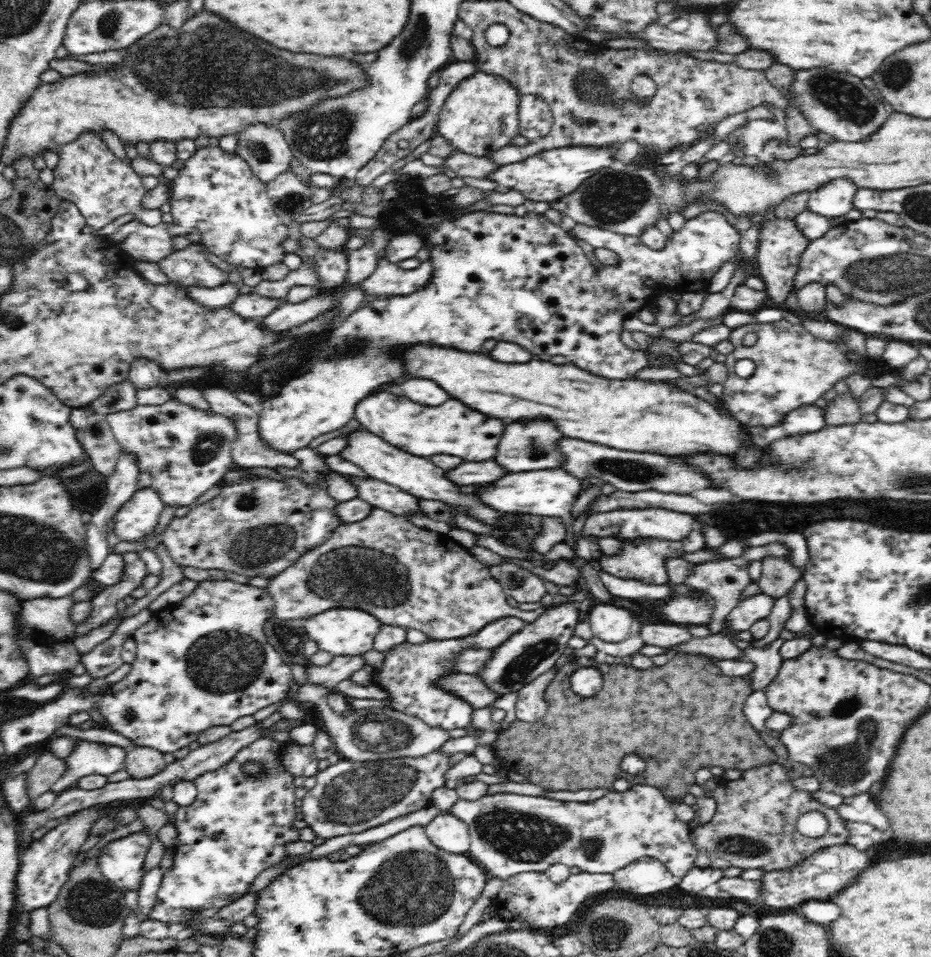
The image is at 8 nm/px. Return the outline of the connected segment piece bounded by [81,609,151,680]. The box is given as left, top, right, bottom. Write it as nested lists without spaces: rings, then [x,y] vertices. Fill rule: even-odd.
[[[148,609],[140,611],[136,616],[124,619],[110,638],[100,642],[96,648],[81,656],[81,663],[86,673],[93,679],[105,678],[118,670],[124,663],[122,661],[122,647],[124,642],[132,638],[133,632],[146,624],[151,617]]]

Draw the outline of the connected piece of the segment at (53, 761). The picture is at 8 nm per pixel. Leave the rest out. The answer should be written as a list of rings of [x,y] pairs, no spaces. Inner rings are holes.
[[[52,753],[40,755],[32,769],[27,772],[27,796],[33,803],[44,792],[51,791],[51,787],[65,774],[66,765],[64,759],[58,758]]]

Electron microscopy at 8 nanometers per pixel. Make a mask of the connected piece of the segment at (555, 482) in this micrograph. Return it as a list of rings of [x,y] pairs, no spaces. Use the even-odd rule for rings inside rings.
[[[556,467],[546,470],[530,470],[502,475],[498,480],[479,486],[472,495],[480,503],[501,513],[522,513],[539,517],[561,516],[568,527],[573,522],[570,516],[572,503],[580,494],[581,480]]]

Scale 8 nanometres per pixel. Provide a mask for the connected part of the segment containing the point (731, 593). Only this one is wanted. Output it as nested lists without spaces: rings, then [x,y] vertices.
[[[770,543],[766,546],[751,546],[744,551],[738,558],[731,559],[715,559],[691,564],[689,568],[689,576],[686,584],[690,588],[699,588],[710,593],[715,598],[715,611],[713,614],[713,622],[708,625],[709,635],[720,633],[723,628],[724,618],[730,614],[730,611],[739,603],[738,598],[744,588],[749,584],[748,564],[750,560],[760,560],[764,556],[779,556],[788,561],[788,547],[780,545],[780,543]]]

